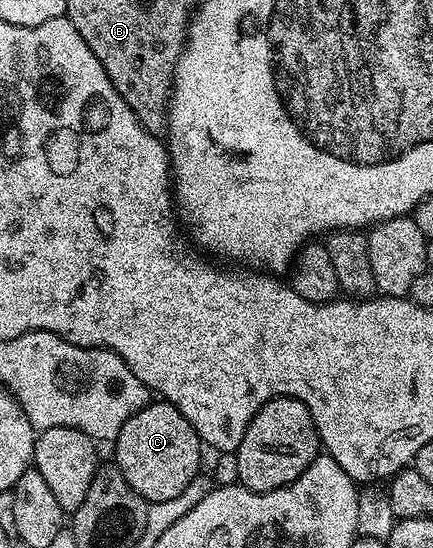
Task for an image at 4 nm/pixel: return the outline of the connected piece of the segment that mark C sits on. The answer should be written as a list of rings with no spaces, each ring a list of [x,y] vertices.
[[[162,399],[152,400],[123,424],[113,448],[113,461],[119,466],[121,475],[125,475],[129,487],[149,503],[176,498],[201,473],[199,460],[204,450],[197,431],[175,405]]]

